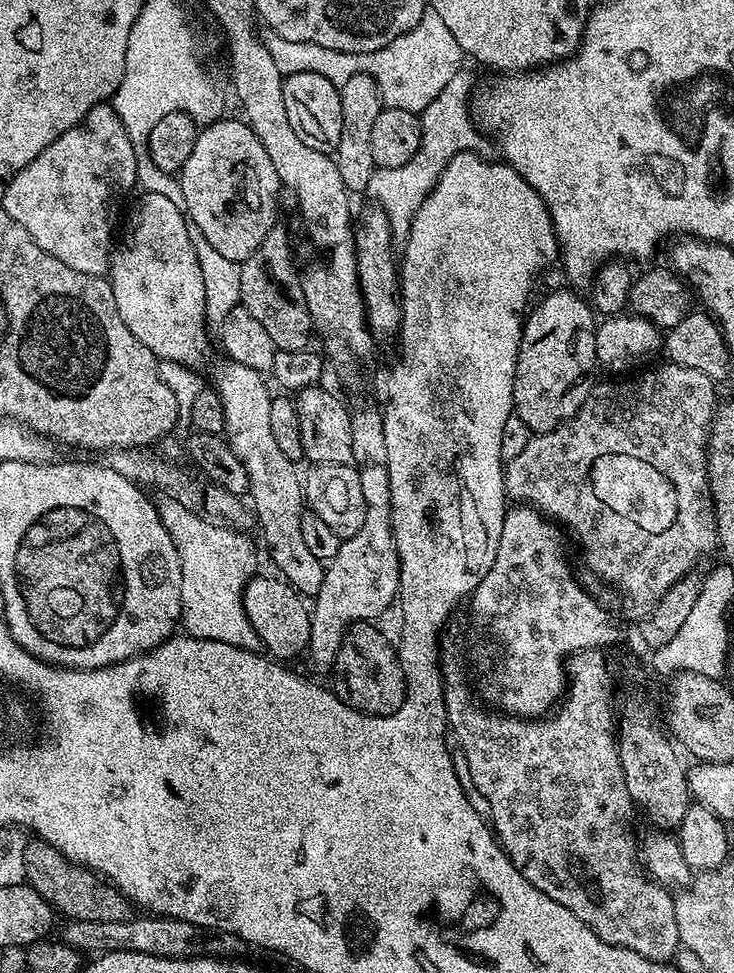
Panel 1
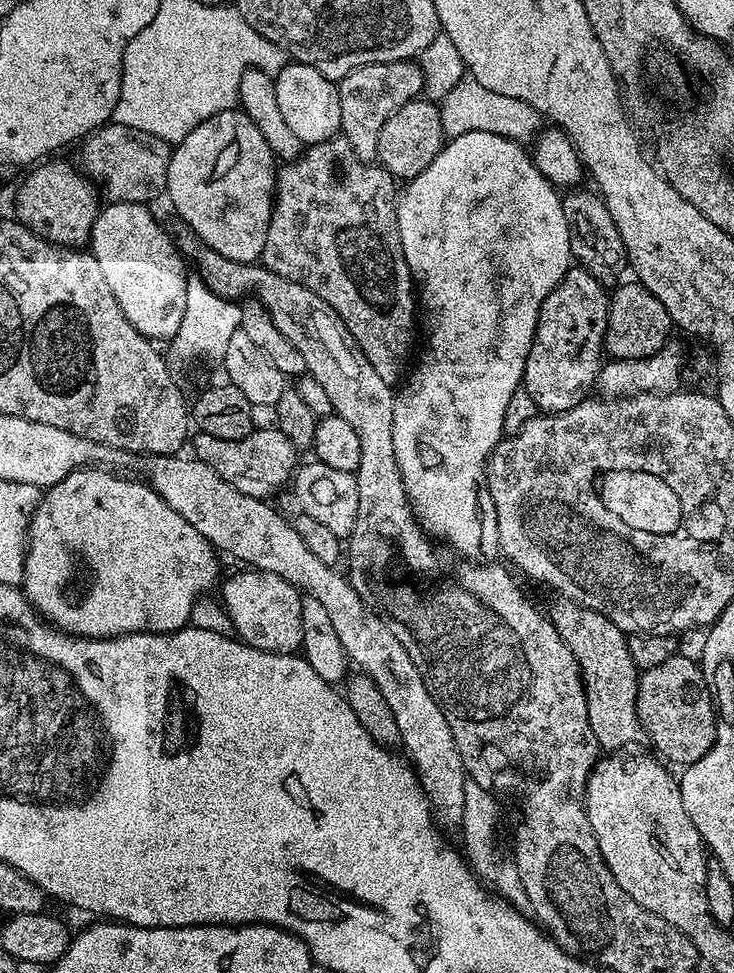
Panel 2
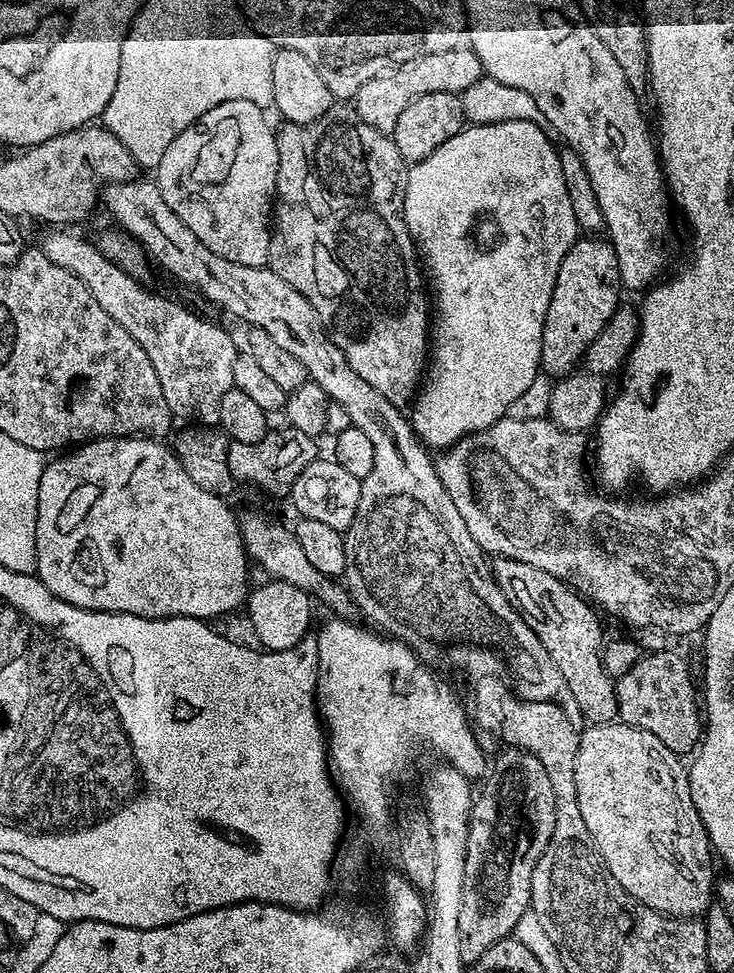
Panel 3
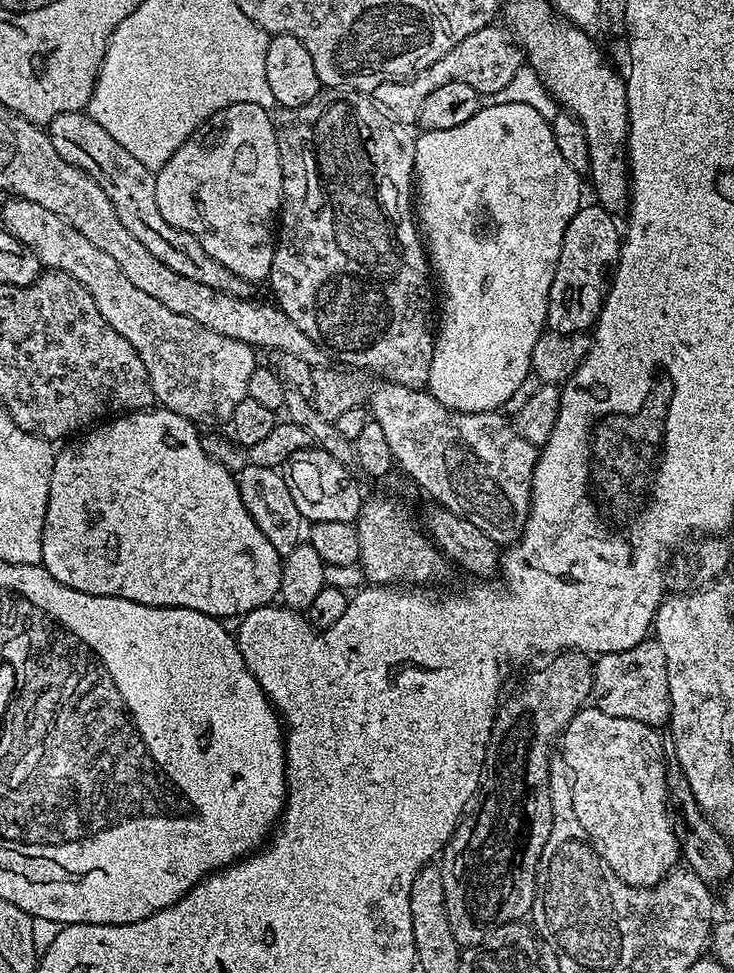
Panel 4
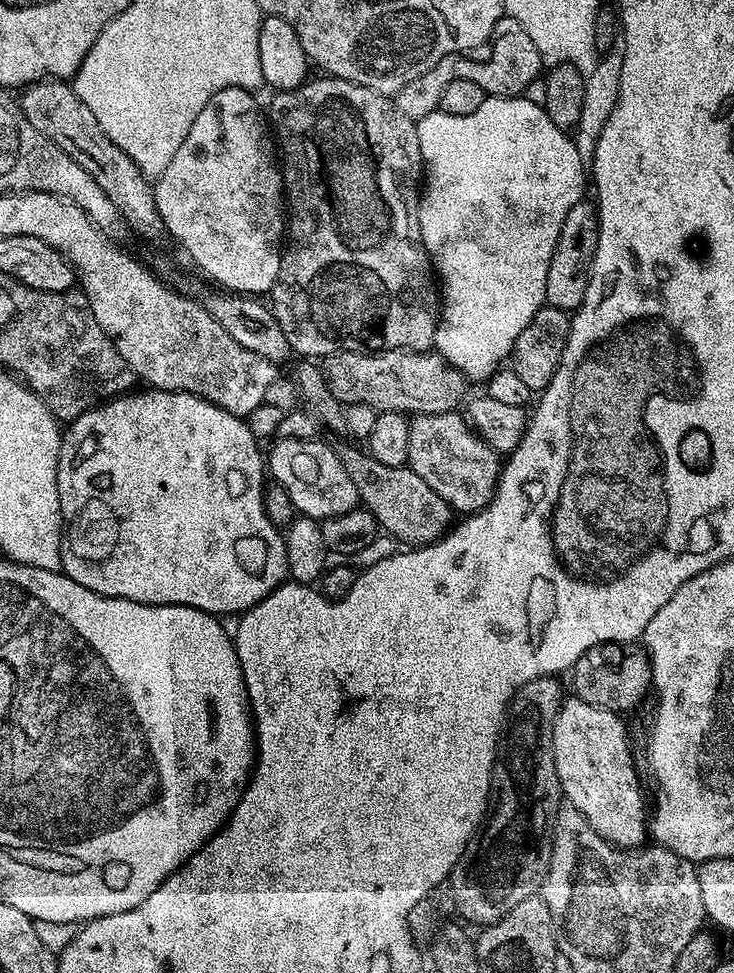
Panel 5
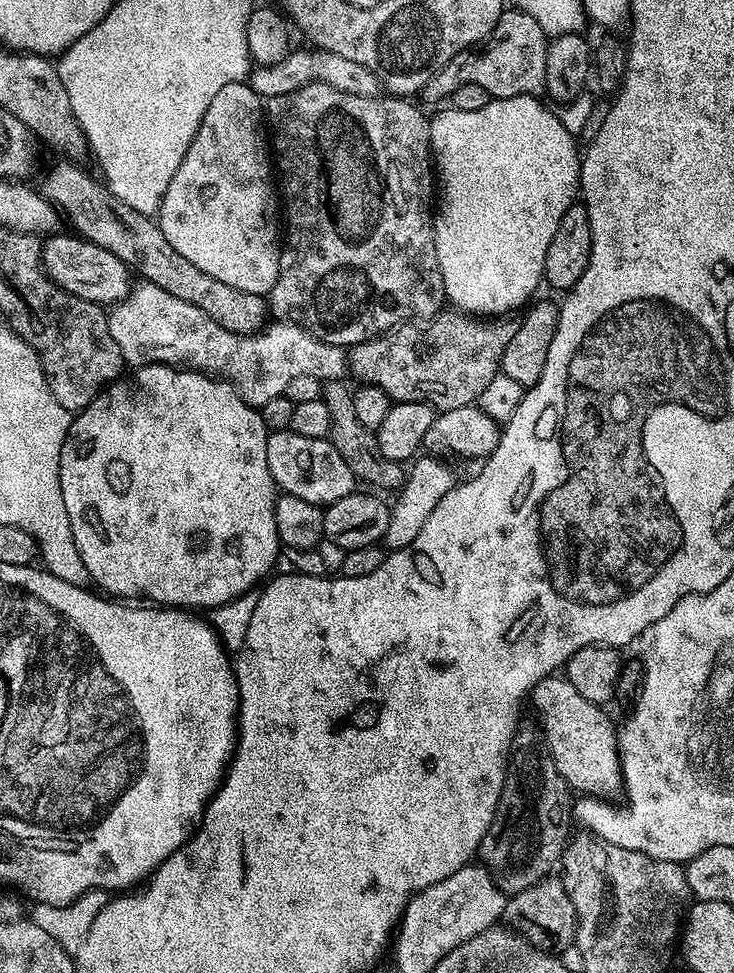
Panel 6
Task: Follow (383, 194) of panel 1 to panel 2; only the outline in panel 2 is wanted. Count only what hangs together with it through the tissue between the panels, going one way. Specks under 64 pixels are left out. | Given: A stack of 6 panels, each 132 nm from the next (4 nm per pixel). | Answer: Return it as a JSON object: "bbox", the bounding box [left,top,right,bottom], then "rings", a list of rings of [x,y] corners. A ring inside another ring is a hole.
{"bbox":[439,78,542,141],"rings":[[[465,78],[439,101],[442,114],[442,130],[445,137],[451,138],[470,134],[471,132],[489,132],[502,138],[527,141],[527,136],[539,133],[542,128],[542,117],[526,102],[519,98],[510,98],[506,94],[494,94],[494,90],[486,90],[482,82]]]}

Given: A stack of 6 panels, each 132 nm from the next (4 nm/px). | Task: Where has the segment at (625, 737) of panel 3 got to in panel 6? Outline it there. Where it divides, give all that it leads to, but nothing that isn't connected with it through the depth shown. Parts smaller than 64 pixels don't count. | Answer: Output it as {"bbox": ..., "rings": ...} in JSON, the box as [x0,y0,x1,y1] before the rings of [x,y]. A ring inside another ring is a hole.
{"bbox":[531,674,622,794],"rings":[[[560,674],[547,676],[535,684],[531,700],[540,719],[543,747],[569,789],[580,792],[576,794],[604,794],[600,792],[612,792],[615,788],[617,791],[622,780],[620,752],[616,746],[618,734],[604,717],[605,709],[582,698],[574,685]]]}

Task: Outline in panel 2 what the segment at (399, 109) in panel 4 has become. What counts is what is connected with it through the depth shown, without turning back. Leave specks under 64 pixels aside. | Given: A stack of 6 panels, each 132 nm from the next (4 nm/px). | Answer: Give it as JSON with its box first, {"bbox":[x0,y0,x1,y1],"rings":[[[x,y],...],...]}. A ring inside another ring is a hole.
{"bbox":[338,60,424,160],"rings":[[[412,60],[398,62],[374,62],[370,66],[358,66],[338,82],[342,122],[340,132],[350,142],[354,154],[360,160],[376,160],[378,134],[386,126],[386,118],[394,114],[407,100],[417,99],[424,90],[424,75],[419,63]]]}

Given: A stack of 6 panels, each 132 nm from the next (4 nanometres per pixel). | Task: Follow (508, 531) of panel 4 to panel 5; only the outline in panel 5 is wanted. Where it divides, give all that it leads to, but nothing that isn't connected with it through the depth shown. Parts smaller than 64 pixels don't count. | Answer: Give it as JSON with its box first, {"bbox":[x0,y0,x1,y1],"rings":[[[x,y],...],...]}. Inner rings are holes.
{"bbox":[407,411,502,514],"rings":[[[459,411],[443,412],[442,414],[434,414],[433,416],[421,416],[417,415],[410,423],[410,452],[408,454],[407,467],[414,470],[414,474],[418,474],[418,478],[422,478],[422,482],[426,482],[426,486],[430,486],[430,490],[434,490],[434,494],[438,494],[449,504],[457,513],[471,514],[473,512],[479,512],[481,508],[485,508],[492,497],[496,494],[496,483],[500,481],[500,474],[502,471],[501,457],[493,450],[492,447],[480,437],[475,430],[473,430],[467,419]]]}

